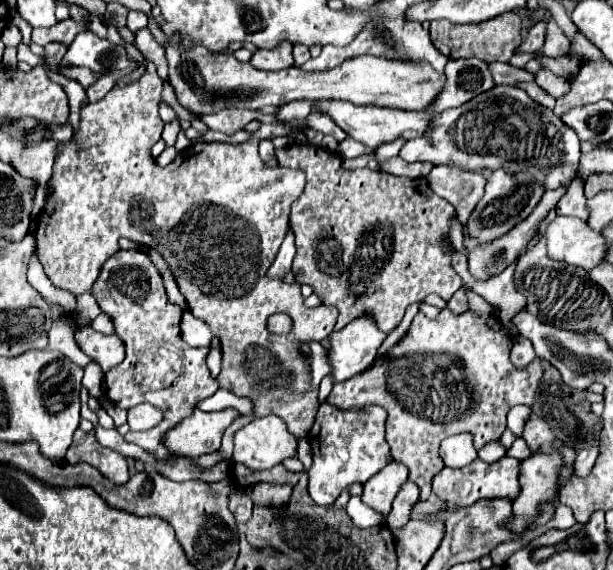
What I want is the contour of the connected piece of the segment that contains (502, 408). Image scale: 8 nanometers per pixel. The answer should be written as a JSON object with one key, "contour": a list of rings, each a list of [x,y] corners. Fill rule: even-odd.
{"contour":[[[448,308],[440,312],[438,318],[428,320],[422,312],[412,320],[406,336],[392,346],[390,356],[378,358],[368,370],[352,376],[346,382],[334,384],[328,404],[340,410],[364,410],[368,406],[382,406],[388,412],[386,418],[386,440],[390,444],[392,458],[402,462],[410,474],[408,480],[418,484],[420,500],[430,496],[432,478],[444,468],[438,456],[438,446],[446,436],[458,432],[470,432],[474,436],[476,448],[498,440],[506,430],[506,414],[516,404],[532,404],[534,392],[540,384],[542,366],[534,360],[528,368],[520,370],[510,362],[508,336],[502,334],[502,324],[498,316],[476,316],[470,310],[464,314],[452,314]]]}

